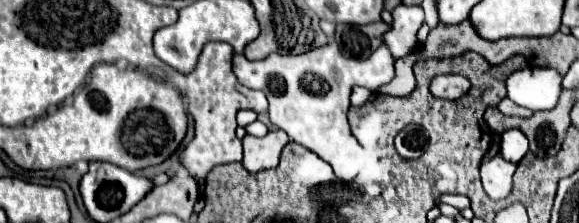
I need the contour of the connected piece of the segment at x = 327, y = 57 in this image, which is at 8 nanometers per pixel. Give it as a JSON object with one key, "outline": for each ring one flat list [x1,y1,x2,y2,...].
{"outline":[[336,41,312,49,308,53,302,55,278,55,278,53,270,53,266,59,262,61,248,61,244,55,236,55,234,57,234,73,238,77,238,81,244,87,250,89,258,89,266,95,266,99,270,101,270,121,288,133,288,137,304,147,308,147,310,151,314,151,316,155,320,155,326,163,330,163,336,171,344,169,348,165,348,171,358,171,352,165,356,163,356,159,360,157,360,145,356,141,356,137,350,131,348,125,348,107,350,107,350,93,352,87,362,85,362,87,370,87,372,91,376,91,380,85,392,81,394,77,394,57,390,53,388,47,380,47,376,49,370,59,358,61,358,59,348,59,340,53]]}

